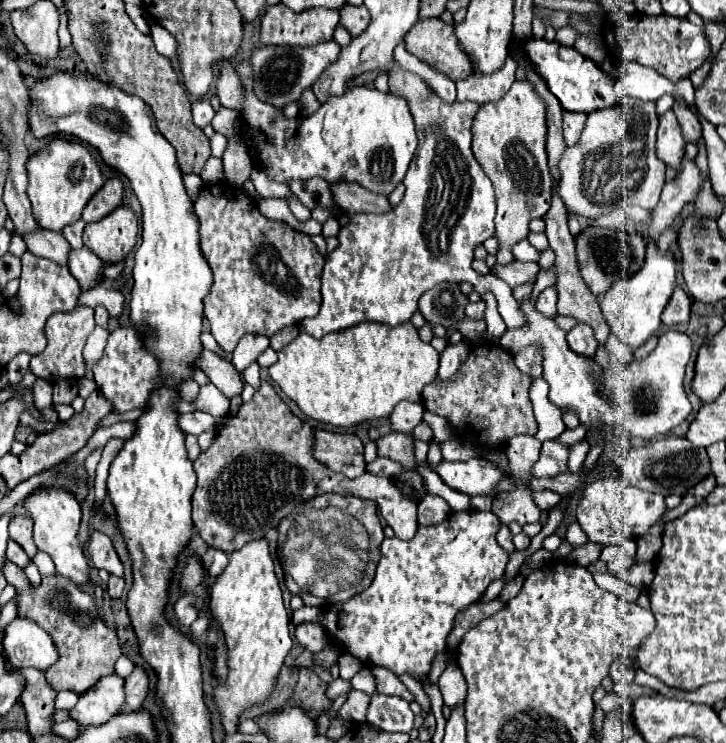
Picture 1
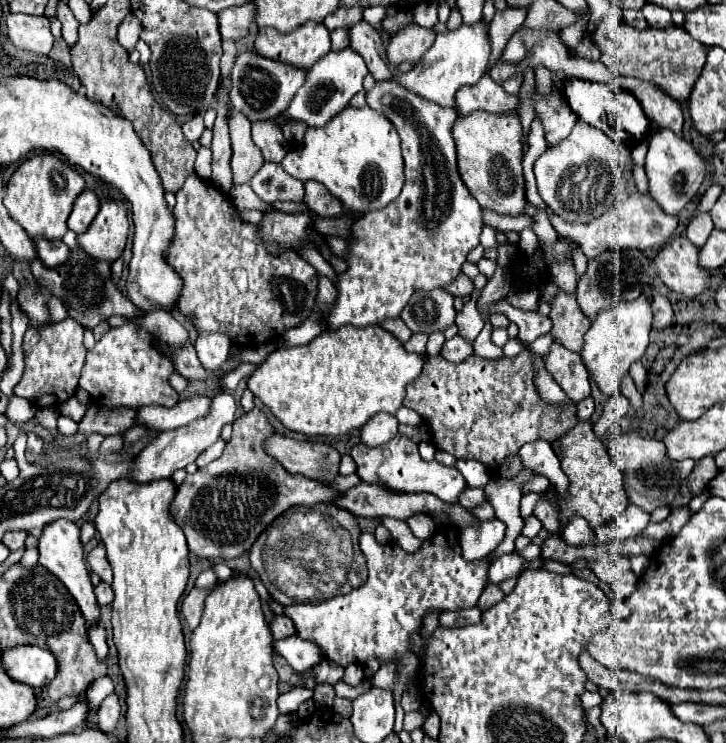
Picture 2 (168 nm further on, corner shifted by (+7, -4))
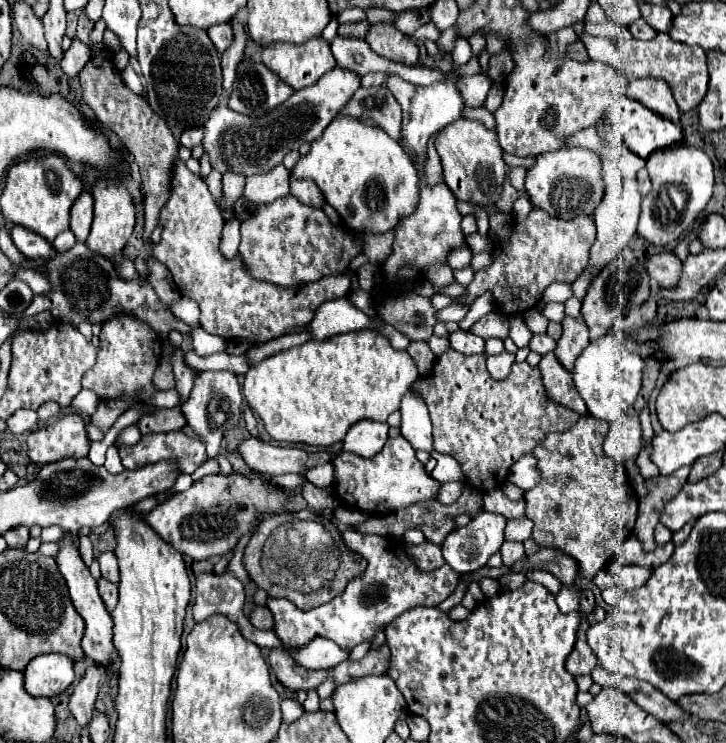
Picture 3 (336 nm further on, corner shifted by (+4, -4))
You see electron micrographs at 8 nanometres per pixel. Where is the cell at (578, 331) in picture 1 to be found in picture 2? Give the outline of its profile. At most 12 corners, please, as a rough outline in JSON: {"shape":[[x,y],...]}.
{"shape":[[555,342],[545,356],[549,374],[575,404],[591,396],[577,352]]}

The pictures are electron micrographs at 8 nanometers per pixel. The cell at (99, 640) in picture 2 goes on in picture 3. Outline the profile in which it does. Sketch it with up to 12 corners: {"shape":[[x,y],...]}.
{"shape":[[90,660],[68,708],[80,726],[92,720],[104,668]]}

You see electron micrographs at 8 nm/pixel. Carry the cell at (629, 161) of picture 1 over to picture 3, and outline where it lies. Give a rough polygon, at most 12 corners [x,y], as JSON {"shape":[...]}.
{"shape":[[560,148],[526,174],[530,200],[564,220],[594,216],[600,156]]}

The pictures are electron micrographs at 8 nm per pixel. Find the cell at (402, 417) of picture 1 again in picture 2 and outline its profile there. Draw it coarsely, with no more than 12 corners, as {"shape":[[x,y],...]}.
{"shape":[[379,412],[361,428],[369,448],[397,434],[395,416]]}

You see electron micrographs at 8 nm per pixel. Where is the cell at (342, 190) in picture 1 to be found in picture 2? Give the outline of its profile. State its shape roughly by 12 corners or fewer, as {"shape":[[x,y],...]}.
{"shape":[[305,182],[303,202],[321,218],[339,216],[341,202],[319,182]]}

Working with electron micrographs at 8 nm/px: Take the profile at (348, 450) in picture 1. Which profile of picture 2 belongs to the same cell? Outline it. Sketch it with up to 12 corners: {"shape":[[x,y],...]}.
{"shape":[[273,434],[265,452],[291,474],[333,480],[339,452],[329,444]]}

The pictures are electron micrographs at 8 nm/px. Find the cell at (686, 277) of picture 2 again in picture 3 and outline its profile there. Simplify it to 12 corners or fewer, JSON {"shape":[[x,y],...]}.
{"shape":[[662,250],[646,262],[650,278],[672,290],[680,282],[682,260]]}

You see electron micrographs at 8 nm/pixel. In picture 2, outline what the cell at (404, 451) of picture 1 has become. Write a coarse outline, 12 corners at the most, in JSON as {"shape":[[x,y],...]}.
{"shape":[[397,434],[355,444],[355,474],[391,492],[427,492],[455,504],[465,478]]}

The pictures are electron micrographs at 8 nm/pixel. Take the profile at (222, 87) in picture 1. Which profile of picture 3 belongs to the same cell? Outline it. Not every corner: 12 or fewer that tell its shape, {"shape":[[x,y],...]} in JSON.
{"shape":[[228,170],[224,184],[224,218],[230,220],[234,202],[242,196],[246,176]]}

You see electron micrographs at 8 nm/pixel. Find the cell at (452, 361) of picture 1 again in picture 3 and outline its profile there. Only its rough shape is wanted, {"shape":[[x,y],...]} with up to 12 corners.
{"shape":[[452,332],[450,348],[460,354],[484,354],[484,338]]}

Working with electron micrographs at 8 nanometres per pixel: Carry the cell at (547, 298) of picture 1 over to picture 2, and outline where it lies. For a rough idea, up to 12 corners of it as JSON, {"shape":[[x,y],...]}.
{"shape":[[497,300],[487,312],[505,314],[519,326],[519,342],[531,344],[551,332],[551,320],[539,312],[517,310]]}

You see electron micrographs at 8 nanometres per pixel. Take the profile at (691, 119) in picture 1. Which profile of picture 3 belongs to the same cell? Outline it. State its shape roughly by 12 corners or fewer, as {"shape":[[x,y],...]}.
{"shape":[[660,78],[632,80],[626,96],[680,124],[668,84]]}

